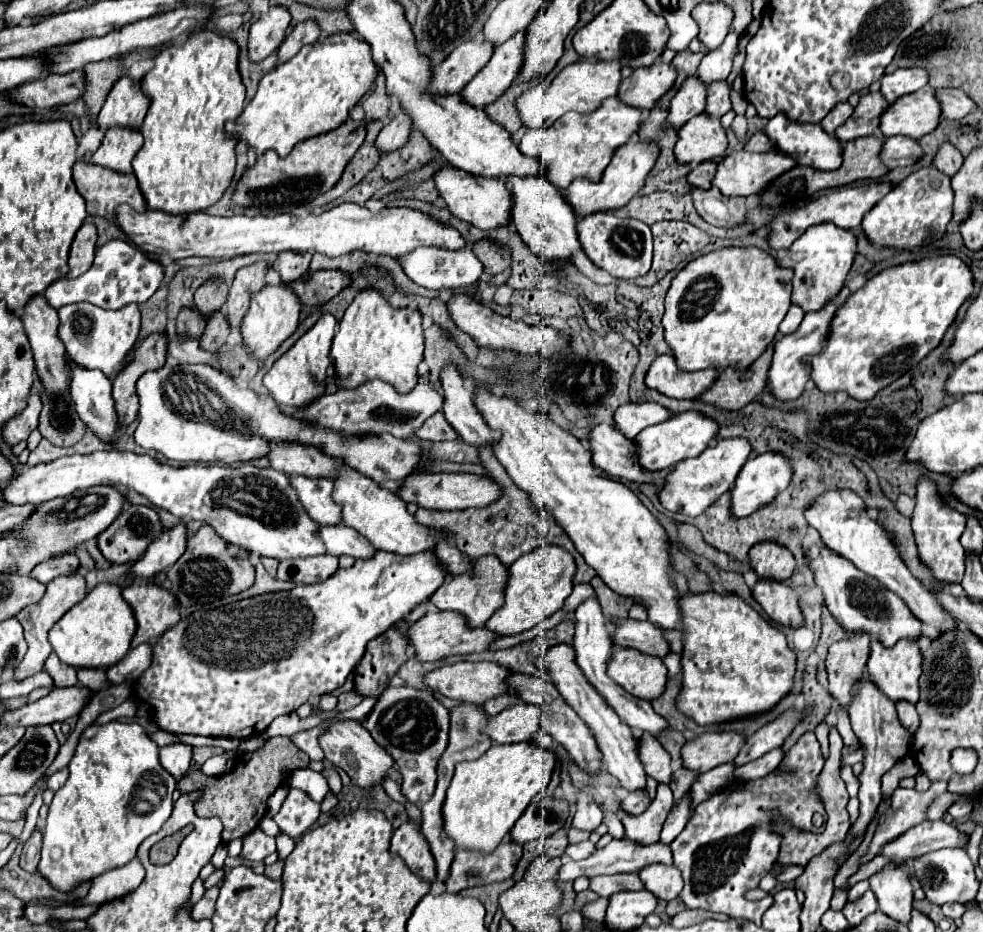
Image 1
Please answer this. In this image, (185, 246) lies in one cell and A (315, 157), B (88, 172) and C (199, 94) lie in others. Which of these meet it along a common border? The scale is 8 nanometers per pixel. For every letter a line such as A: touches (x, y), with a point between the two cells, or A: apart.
A: touches (275, 215)
B: touches (131, 207)
C: touches (174, 213)

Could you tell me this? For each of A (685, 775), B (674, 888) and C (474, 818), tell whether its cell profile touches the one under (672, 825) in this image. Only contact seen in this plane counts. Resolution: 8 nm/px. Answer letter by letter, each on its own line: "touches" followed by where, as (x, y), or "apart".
A: touches (680, 797)
B: apart
C: apart

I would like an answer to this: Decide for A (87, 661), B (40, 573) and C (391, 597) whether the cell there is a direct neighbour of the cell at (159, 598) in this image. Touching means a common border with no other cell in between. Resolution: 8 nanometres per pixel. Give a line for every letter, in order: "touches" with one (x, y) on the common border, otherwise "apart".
A: touches (133, 615)
B: apart
C: touches (168, 629)

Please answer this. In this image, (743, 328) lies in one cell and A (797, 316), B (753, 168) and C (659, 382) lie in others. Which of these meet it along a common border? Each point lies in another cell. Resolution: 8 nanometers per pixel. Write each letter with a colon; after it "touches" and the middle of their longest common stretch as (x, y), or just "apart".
A: touches (783, 319)
B: apart
C: touches (690, 371)

